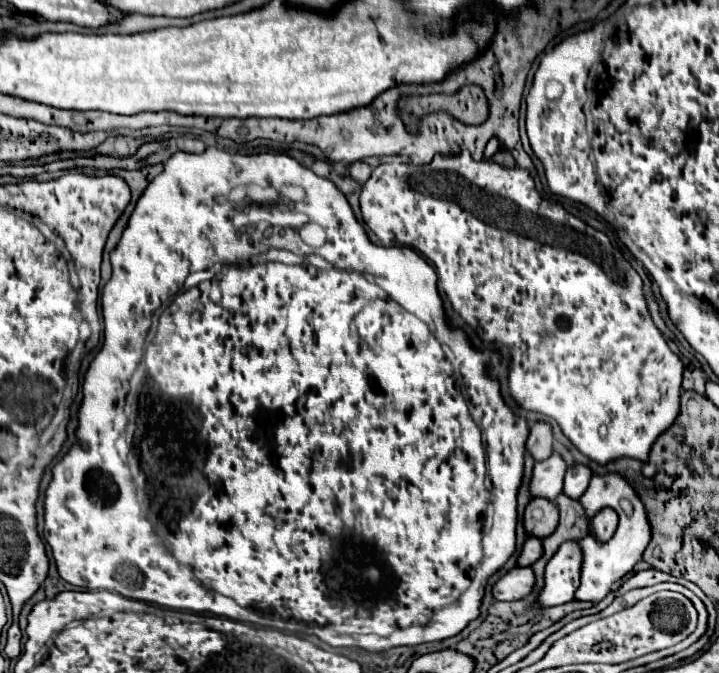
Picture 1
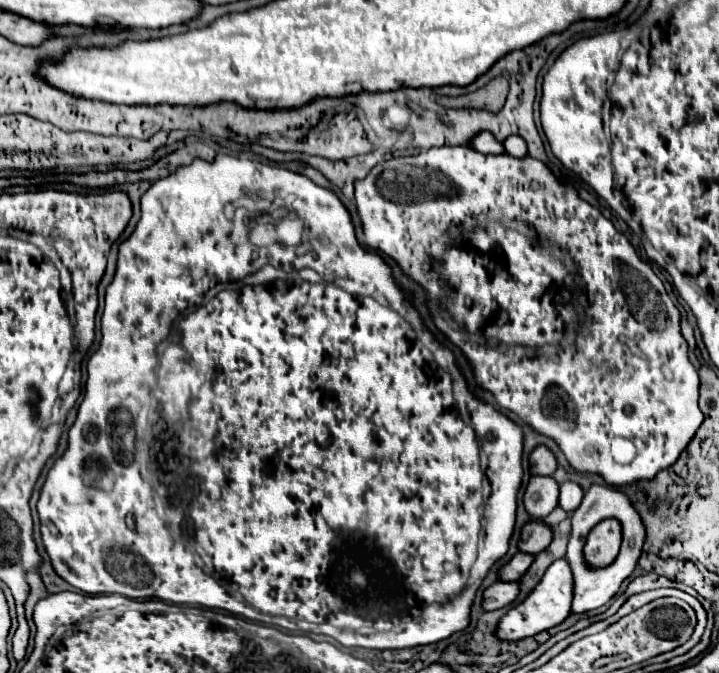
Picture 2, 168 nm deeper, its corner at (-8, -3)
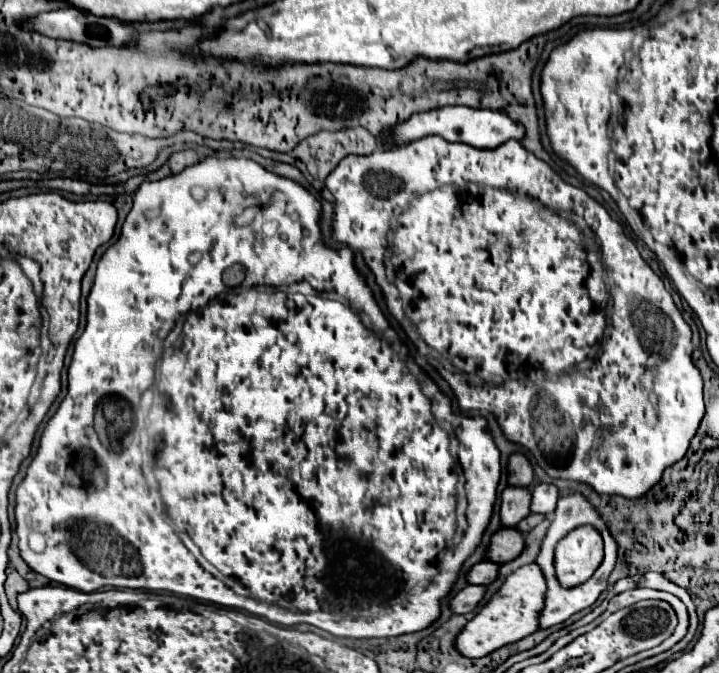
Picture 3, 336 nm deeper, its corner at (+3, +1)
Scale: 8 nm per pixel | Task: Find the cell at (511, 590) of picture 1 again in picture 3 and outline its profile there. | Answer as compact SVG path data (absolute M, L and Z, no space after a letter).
M465 586L449 604L451 604L451 610L455 614L467 614L467 612L473 612L475 606L481 602L481 598L485 596L485 590L487 586Z

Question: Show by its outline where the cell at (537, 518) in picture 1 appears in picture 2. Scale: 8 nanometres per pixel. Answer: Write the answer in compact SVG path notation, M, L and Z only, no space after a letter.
M526 522L520 532L518 550L536 556L538 552L544 550L544 546L548 546L548 542L552 542L552 532L548 526L540 522Z

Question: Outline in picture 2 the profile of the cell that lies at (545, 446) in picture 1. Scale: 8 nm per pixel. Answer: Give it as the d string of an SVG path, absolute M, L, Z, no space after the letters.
M538 446L528 460L532 476L552 476L552 472L556 470L556 458L546 446Z

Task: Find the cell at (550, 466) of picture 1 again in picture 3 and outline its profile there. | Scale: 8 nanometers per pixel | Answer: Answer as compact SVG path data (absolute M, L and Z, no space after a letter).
M507 486L501 494L501 522L503 526L517 526L519 520L531 514L531 490L519 486Z

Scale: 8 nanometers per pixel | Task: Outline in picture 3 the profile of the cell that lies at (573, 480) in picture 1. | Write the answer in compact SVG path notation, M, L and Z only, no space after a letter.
M539 484L533 488L531 512L539 514L553 514L559 500L559 488L555 484Z

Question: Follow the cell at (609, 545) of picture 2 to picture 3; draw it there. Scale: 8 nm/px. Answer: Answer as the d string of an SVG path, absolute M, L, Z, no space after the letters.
M593 526L571 530L555 548L555 570L563 586L577 586L593 576L603 558L603 538Z

